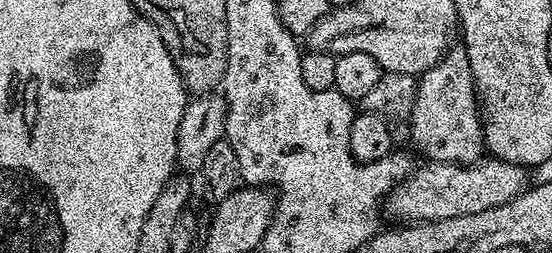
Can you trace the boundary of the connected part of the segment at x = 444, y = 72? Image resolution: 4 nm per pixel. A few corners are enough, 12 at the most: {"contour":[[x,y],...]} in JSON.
{"contour":[[464,44],[417,77],[407,128],[430,162],[486,156]]}

